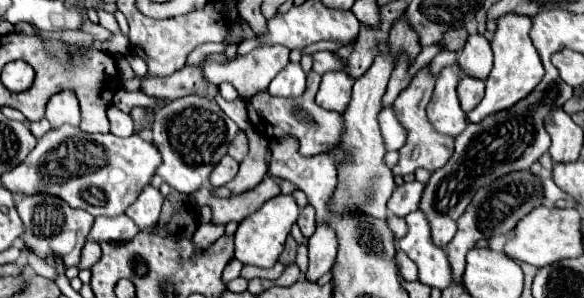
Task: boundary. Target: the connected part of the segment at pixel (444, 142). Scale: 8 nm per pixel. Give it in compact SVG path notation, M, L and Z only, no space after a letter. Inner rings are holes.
M427 68L419 70L413 78L413 82L409 84L409 88L405 88L393 108L395 108L395 114L399 118L399 122L407 128L407 142L405 146L399 150L401 158L399 158L399 164L393 168L393 174L411 174L415 172L417 168L425 168L429 172L435 172L439 168L443 168L447 162L449 162L449 156L453 154L453 138L451 136L441 136L431 124L429 124L429 118L425 116L425 108L431 100L431 94L433 94L433 86L435 86L435 76L429 74Z

